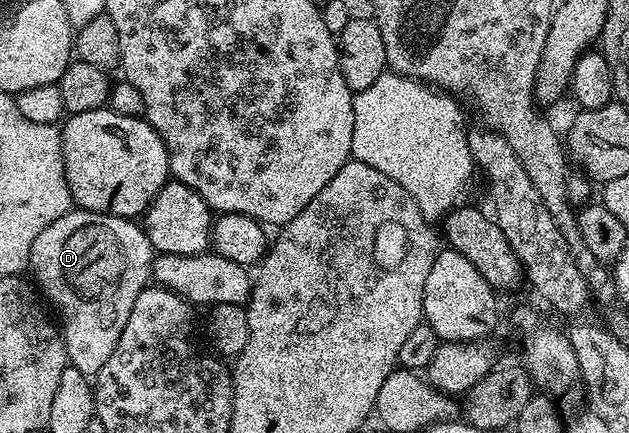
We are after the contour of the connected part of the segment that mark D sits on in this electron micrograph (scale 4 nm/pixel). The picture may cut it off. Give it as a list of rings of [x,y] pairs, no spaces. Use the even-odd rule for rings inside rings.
[[[81,208],[73,209],[59,220],[54,220],[36,236],[29,254],[28,268],[34,274],[33,281],[39,293],[44,294],[43,299],[47,303],[52,302],[60,316],[60,333],[65,342],[69,365],[84,372],[89,378],[98,374],[128,322],[136,297],[151,285],[155,257],[155,248],[137,221],[92,213]]]

